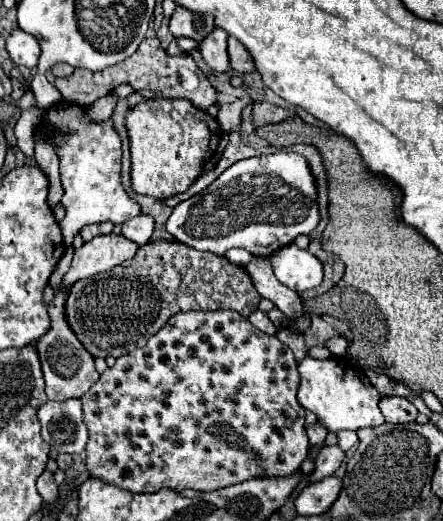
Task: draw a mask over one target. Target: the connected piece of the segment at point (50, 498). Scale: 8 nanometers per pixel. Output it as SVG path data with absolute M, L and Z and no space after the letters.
M45 470L37 480L37 490L45 503L54 502L58 498L58 485L54 476L48 470Z

